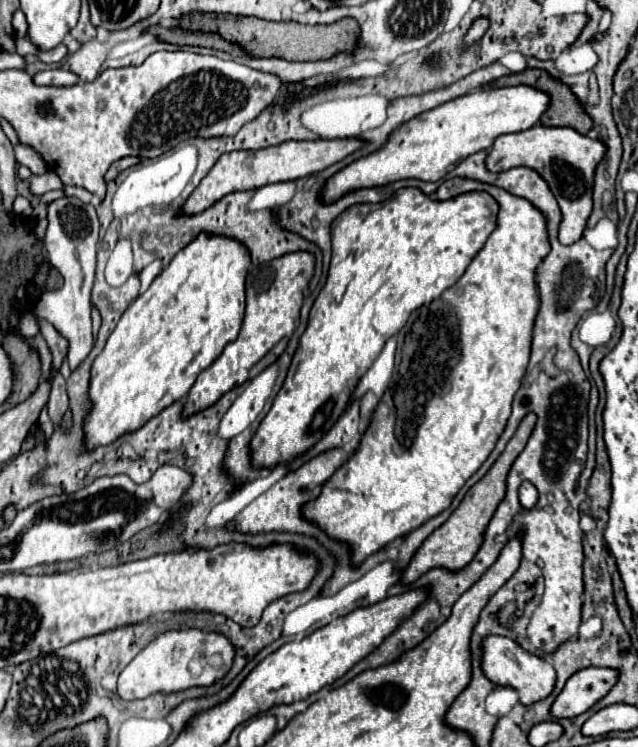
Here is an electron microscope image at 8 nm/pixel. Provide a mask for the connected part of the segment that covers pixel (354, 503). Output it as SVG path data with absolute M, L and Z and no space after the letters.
M449 178L445 180L435 196L437 200L447 200L453 198L457 194L463 192L471 192L471 190L483 190L489 192L497 202L499 202L499 218L497 218L497 228L491 232L489 240L485 242L485 246L477 252L477 256L471 260L471 264L467 266L465 274L449 288L445 290L437 300L433 300L431 304L425 304L423 308L417 308L415 312L411 312L407 324L399 330L397 334L397 352L395 352L395 370L391 376L391 382L373 414L373 420L367 428L367 432L361 438L359 450L355 450L355 454L325 482L321 494L317 500L309 502L303 508L303 516L315 524L319 524L331 538L335 540L343 540L351 546L353 550L353 560L355 564L361 564L363 558L367 558L369 554L381 550L383 546L387 546L391 540L395 540L397 536L409 534L411 530L415 530L417 526L421 526L423 522L427 522L429 518L437 516L439 512L443 512L445 508L449 508L449 504L453 502L455 494L459 492L459 488L481 468L481 464L487 460L487 456L491 454L491 450L495 448L495 442L499 440L499 436L505 430L505 424L511 416L511 402L515 392L519 390L521 378L527 370L529 364L529 356L531 356L531 340L533 340L533 326L535 326L535 316L539 312L539 290L537 290L537 282L535 282L535 268L539 266L539 262L549 254L551 244L549 244L549 236L547 236L547 216L543 216L543 212L539 212L539 208L535 208L529 200L523 200L519 196L511 196L511 192L503 192L503 188L495 188L491 184L479 184L477 180L467 180L467 178Z

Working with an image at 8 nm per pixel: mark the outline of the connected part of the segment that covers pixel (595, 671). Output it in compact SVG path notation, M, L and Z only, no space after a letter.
M591 666L575 672L557 696L551 714L555 718L575 718L587 712L615 686L615 680L619 680L619 672L615 672L615 668Z

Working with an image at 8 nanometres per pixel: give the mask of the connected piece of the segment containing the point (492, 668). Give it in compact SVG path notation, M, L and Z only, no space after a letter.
M489 636L483 640L483 670L493 684L515 688L521 704L535 704L535 700L547 698L553 692L557 680L555 670L547 660L525 652L505 636Z

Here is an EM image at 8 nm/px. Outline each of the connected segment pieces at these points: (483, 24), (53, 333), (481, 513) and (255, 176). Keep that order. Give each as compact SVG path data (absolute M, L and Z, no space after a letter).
M479 16L479 20L475 20L475 24L471 24L471 28L465 32L463 44L475 44L475 40L483 38L483 32L487 32L487 20Z
M39 318L39 324L41 324L43 340L47 340L47 346L51 348L51 356L53 356L53 362L51 362L51 364L55 364L55 372L57 372L59 366L61 366L61 362L63 362L65 356L67 356L67 348L69 348L69 344L67 344L67 340L53 328L51 322Z
M529 412L529 414L521 420L515 436L509 440L507 448L503 450L503 454L499 456L499 460L491 466L491 470L465 494L465 498L463 498L461 504L457 506L457 510L447 518L447 522L445 522L443 526L439 526L439 528L421 544L421 548L419 548L417 554L413 556L411 564L403 570L401 582L411 584L411 582L415 582L423 572L427 572L427 570L431 570L431 568L437 568L437 566L443 566L443 568L449 568L449 570L461 570L463 566L467 566L467 564L473 560L473 556L477 554L479 546L483 544L483 534L485 534L485 530L487 530L487 524L489 524L489 520L493 518L499 502L501 502L503 496L505 496L505 490L507 490L507 486L505 486L507 474L509 474L515 458L523 452L529 436L531 436L531 432L533 432L533 428L535 428L535 422L537 422L537 416L535 416L533 412Z
M317 138L317 140L301 140L301 142L299 140L287 140L283 144L277 144L277 146L271 146L271 148L261 148L261 150L255 150L255 152L227 152L213 164L209 174L199 182L199 186L193 190L193 194L183 204L181 212L183 214L203 212L213 202L217 202L221 196L235 192L235 190L253 190L253 188L261 188L261 186L273 184L273 182L305 178L309 174L315 174L315 172L329 168L331 164L343 160L345 156L363 148L365 144L367 142L359 140L359 138L347 138L347 140Z

